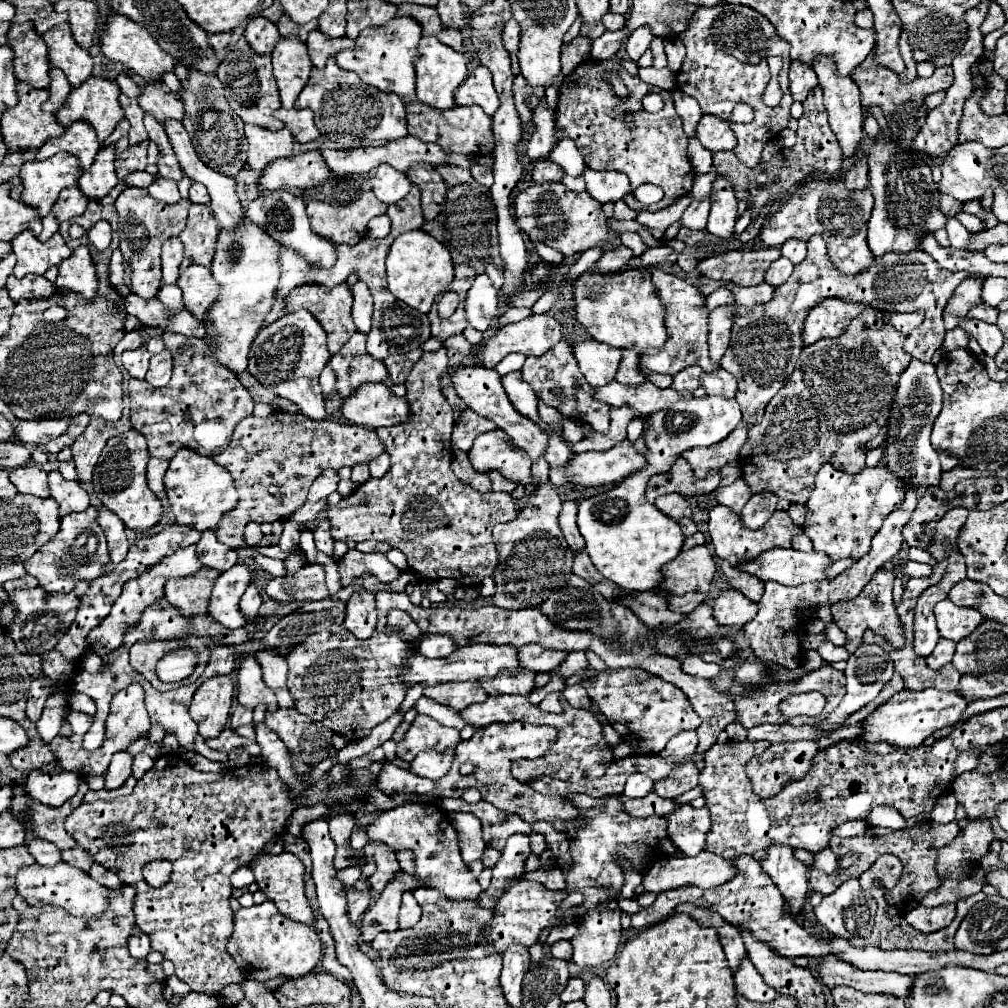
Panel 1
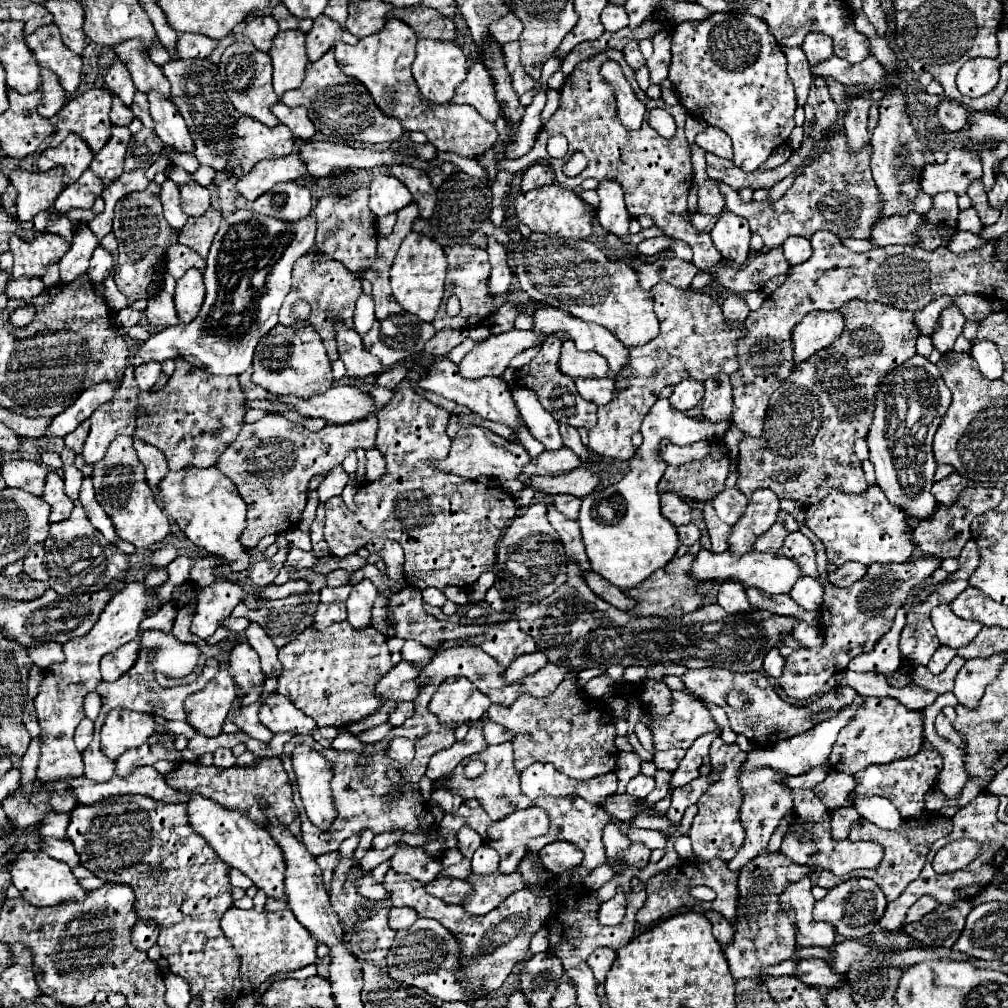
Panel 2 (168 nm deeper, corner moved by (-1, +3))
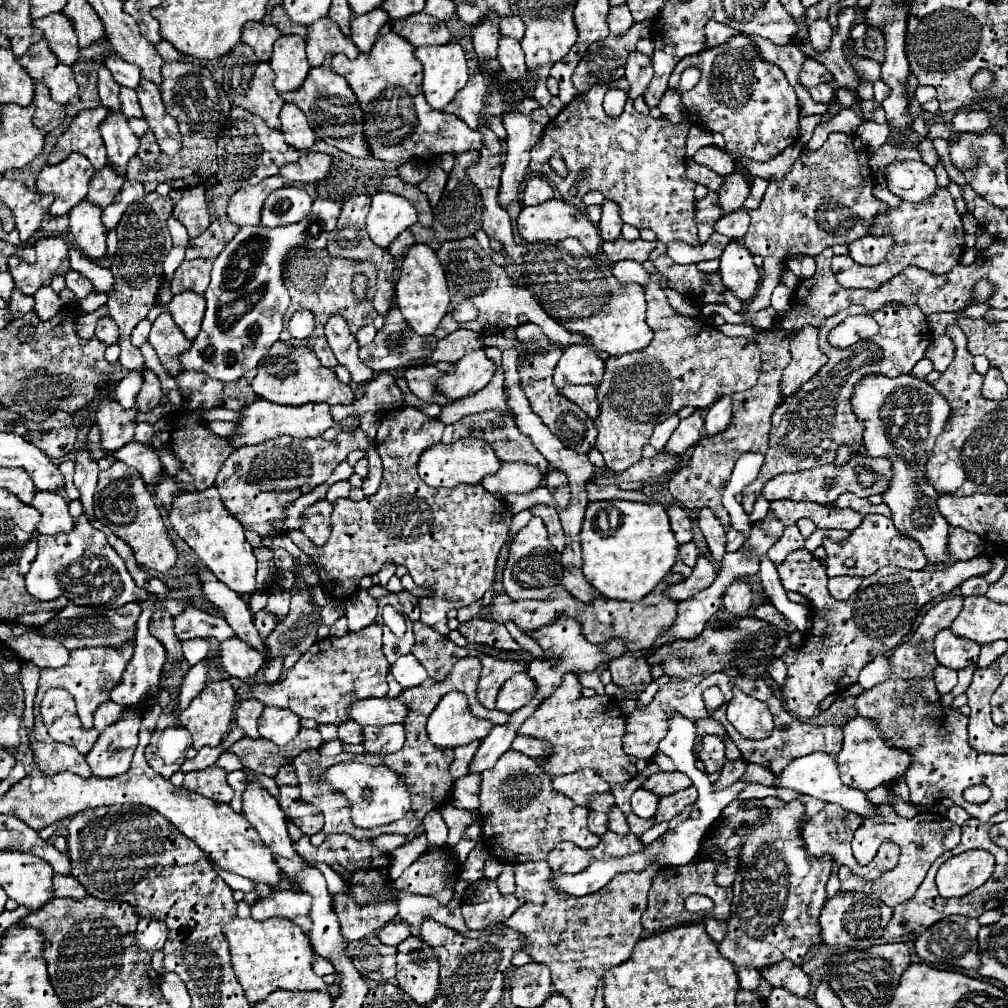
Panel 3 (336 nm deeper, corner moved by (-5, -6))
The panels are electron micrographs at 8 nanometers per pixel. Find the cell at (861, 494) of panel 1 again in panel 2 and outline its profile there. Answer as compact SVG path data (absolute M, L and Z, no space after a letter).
M878 484L868 486L868 490L860 494L846 494L830 488L824 500L808 506L806 526L826 546L828 560L838 566L848 560L862 562L866 566L874 562L906 562L914 552L912 536L906 530L906 512L902 512L902 508L894 508Z

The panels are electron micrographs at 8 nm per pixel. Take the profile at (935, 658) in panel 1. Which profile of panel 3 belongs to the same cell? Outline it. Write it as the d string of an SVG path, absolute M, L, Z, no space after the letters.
M938 665L934 669L934 681L936 681L936 687L938 687L940 695L944 695L944 693L950 693L956 687L958 677L956 677L956 673L952 669L946 669L946 667Z

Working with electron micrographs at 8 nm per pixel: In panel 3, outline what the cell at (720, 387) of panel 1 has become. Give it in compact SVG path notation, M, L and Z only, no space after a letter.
M724 395L706 411L704 417L706 435L716 435L724 431L730 425L730 419L732 419L732 403L730 403L730 395Z

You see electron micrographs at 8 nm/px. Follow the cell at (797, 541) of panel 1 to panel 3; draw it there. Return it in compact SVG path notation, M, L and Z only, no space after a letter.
M806 549L790 553L780 565L778 575L784 589L796 591L810 601L812 633L804 637L802 647L790 647L780 657L788 667L786 685L782 689L788 711L794 717L818 715L818 705L824 697L842 693L858 681L862 667L866 667L874 657L890 653L904 641L926 603L936 597L950 595L966 579L984 575L990 569L992 561L988 555L980 555L964 563L952 563L944 569L910 571L900 567L882 567L870 577L864 577L858 593L852 593L850 599L834 601L826 589L826 567Z

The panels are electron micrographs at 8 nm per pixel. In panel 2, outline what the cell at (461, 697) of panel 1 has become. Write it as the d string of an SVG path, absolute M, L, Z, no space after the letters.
M452 676L438 686L428 704L428 710L436 714L442 724L460 726L470 720L482 718L490 704L490 698L478 692L478 688L470 684L470 680L466 680L464 676Z

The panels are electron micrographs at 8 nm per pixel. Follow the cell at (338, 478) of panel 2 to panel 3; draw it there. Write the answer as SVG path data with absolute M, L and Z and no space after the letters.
M338 481L338 483L330 485L330 489L328 489L328 493L326 493L326 499L328 499L330 503L334 503L334 501L340 499L340 497L348 497L348 493L350 493L350 483L348 483L348 481Z

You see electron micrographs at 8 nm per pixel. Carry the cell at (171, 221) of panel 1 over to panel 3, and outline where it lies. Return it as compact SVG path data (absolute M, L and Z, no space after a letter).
M150 193L142 203L132 203L120 219L116 231L120 247L112 259L110 271L114 275L114 289L108 291L108 309L116 325L120 327L120 365L126 371L144 371L144 357L138 347L130 343L132 329L148 315L148 311L156 303L156 293L162 285L162 257L170 251L170 233L166 229L166 221L172 215L172 201L162 199L158 193Z

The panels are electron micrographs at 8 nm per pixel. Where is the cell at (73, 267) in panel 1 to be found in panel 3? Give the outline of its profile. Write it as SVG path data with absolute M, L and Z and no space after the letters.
M88 201L78 203L72 207L70 215L70 233L74 241L80 245L80 251L90 257L98 259L106 253L106 227L102 225L102 209L90 205Z

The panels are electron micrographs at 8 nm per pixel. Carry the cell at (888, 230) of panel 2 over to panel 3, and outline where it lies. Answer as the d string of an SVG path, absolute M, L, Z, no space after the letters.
M860 237L858 241L848 245L848 255L860 265L878 265L884 261L886 253L892 249L892 237Z

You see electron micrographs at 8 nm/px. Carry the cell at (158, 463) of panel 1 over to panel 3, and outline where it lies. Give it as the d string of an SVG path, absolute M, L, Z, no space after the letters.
M130 441L130 445L124 445L116 453L112 453L112 457L116 461L124 461L126 465L134 467L140 473L140 477L144 479L144 483L150 487L156 485L156 481L160 479L160 475L164 471L156 451L138 441Z

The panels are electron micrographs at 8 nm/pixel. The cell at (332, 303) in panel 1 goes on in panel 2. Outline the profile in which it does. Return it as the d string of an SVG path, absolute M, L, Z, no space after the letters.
M302 256L292 270L292 290L288 292L282 308L280 308L280 324L286 324L292 318L292 304L296 300L306 300L312 308L308 322L316 328L316 332L322 336L322 342L326 346L326 352L330 360L338 358L338 348L336 348L336 324L342 322L346 328L352 328L352 314L354 314L354 302L362 294L360 288L360 278L354 276L350 270L344 268L342 262L330 260L326 256L320 256L318 260L310 260L310 256Z

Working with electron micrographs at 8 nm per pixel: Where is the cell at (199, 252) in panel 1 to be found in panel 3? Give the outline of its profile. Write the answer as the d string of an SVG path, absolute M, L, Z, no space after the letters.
M214 221L202 235L190 239L188 249L186 249L186 259L190 259L190 261L198 259L198 257L216 259L218 253L224 249L224 245L226 245L226 241L224 241L220 223Z

